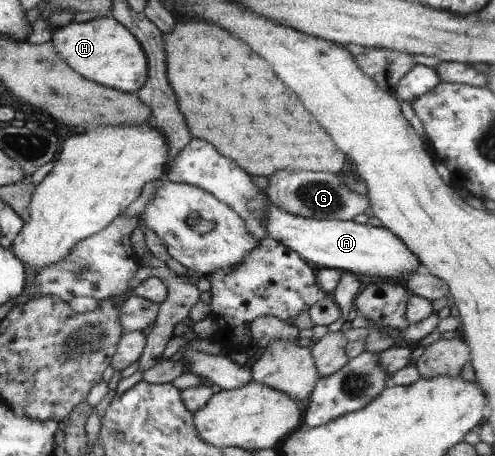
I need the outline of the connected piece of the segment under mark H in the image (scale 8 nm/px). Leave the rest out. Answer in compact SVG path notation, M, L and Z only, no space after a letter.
M111 16L58 27L50 41L57 47L63 60L73 70L79 70L78 74L83 79L125 92L137 92L147 80L147 58L143 54L143 48L135 35Z

